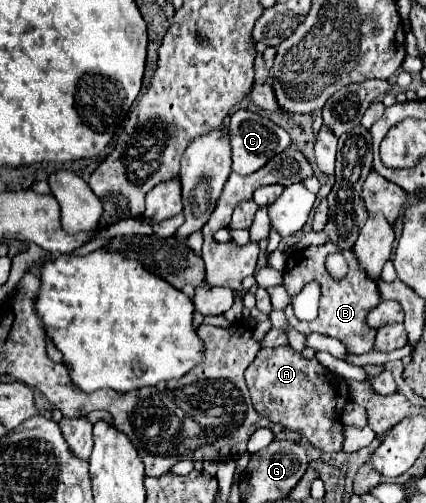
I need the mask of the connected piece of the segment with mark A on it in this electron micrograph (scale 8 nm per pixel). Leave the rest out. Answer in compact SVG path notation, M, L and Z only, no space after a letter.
M282 345L272 349L264 347L258 351L256 359L246 369L246 385L260 415L272 423L280 423L282 427L300 433L316 449L342 449L342 425L334 425L334 421L350 401L346 379L334 375L316 359L302 359L290 345Z

